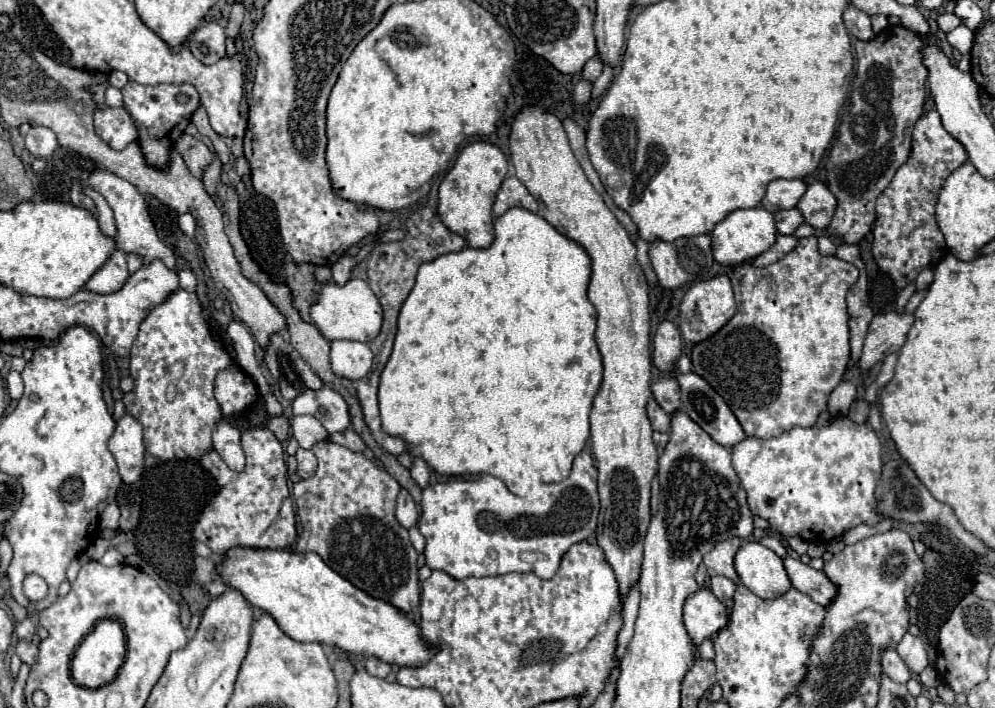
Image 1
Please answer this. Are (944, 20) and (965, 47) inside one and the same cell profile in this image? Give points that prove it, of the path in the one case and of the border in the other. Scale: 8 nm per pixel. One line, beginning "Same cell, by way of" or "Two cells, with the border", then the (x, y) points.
Two cells, with the border (944, 36), (946, 34), (951, 33), (954, 29), (957, 29), (957, 27), (964, 24)

